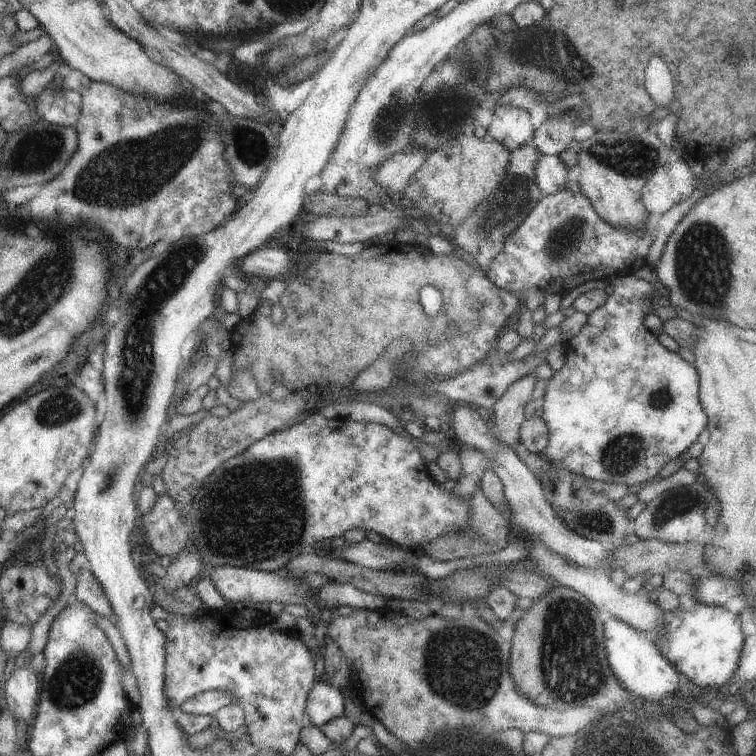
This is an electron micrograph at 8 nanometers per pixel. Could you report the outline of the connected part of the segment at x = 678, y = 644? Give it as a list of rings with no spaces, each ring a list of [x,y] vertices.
[[[684,602],[673,611],[664,612],[664,632],[653,635],[660,652],[674,668],[698,687],[731,682],[739,665],[744,636],[741,622],[744,613],[733,614],[718,605]]]

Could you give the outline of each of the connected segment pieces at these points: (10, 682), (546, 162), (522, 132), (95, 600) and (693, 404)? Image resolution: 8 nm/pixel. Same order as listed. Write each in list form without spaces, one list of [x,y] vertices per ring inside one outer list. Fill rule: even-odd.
[[[27,664],[15,666],[9,678],[5,680],[3,684],[5,703],[7,703],[8,710],[15,716],[16,724],[24,722],[27,727],[33,718],[39,685],[39,677],[33,674],[33,670]]]
[[[541,155],[532,169],[534,186],[539,188],[542,195],[548,195],[565,188],[567,177],[573,176],[571,170],[567,170],[557,155]]]
[[[507,106],[493,109],[491,122],[486,128],[488,139],[494,139],[511,151],[525,144],[533,135],[533,126],[525,109]]]
[[[85,565],[75,574],[75,578],[77,579],[77,584],[75,584],[75,590],[71,598],[77,600],[80,604],[83,604],[93,613],[103,616],[114,624],[109,604],[106,602],[104,594],[100,590],[100,585],[93,577],[93,574],[91,574],[89,570],[86,570]]]
[[[634,275],[614,276],[608,279],[609,286],[613,292],[607,296],[605,302],[600,308],[591,312],[586,319],[585,325],[577,336],[568,340],[565,344],[564,364],[560,370],[552,373],[551,378],[546,380],[547,386],[543,396],[543,414],[541,419],[544,421],[547,430],[547,443],[542,451],[551,464],[555,464],[583,475],[589,480],[603,483],[620,483],[627,487],[633,484],[646,484],[657,478],[659,470],[669,461],[674,460],[681,453],[685,452],[698,438],[701,431],[708,424],[707,418],[701,409],[698,400],[698,377],[694,366],[687,363],[680,355],[675,352],[669,352],[663,348],[656,340],[654,334],[645,330],[641,326],[643,316],[653,312],[655,308],[656,293],[651,283],[645,282]]]

